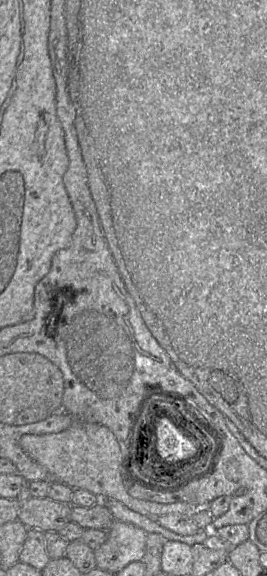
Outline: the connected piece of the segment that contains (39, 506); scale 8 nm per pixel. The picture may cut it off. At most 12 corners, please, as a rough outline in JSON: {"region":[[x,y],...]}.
{"region":[[30,497],[19,518],[28,529],[58,532],[71,503]]}

